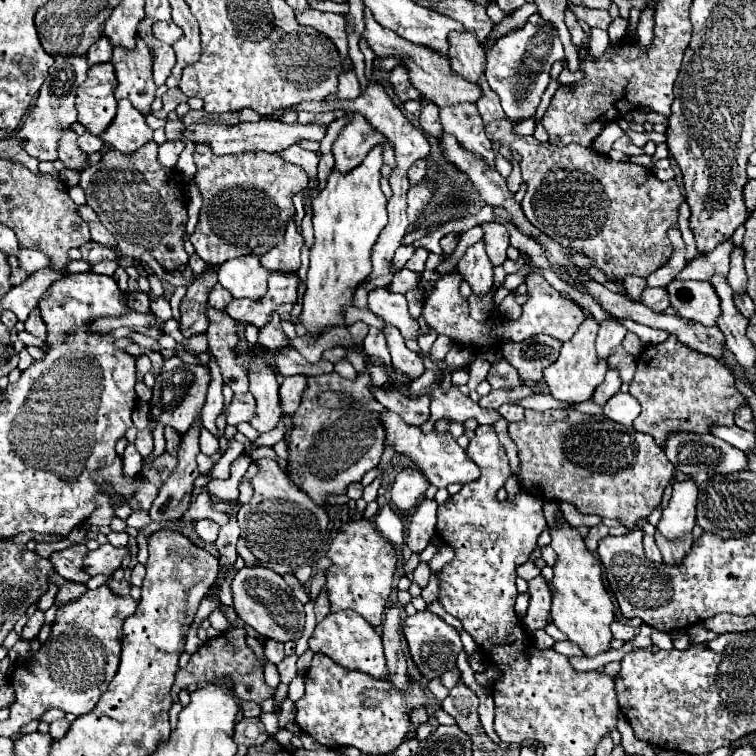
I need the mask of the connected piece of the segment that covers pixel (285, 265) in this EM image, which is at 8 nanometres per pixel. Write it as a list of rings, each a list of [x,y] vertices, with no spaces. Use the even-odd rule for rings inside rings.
[[[290,220],[286,228],[284,242],[266,252],[266,256],[260,258],[262,266],[266,266],[270,272],[284,272],[284,270],[294,270],[298,272],[300,268],[300,248],[302,248],[302,236],[296,230],[294,220]]]

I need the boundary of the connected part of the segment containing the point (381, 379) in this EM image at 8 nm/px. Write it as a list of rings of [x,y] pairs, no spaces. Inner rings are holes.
[[[368,364],[370,366],[370,376],[372,376],[372,384],[380,384],[380,388],[386,384],[388,386],[388,382],[390,380],[386,380],[388,378],[388,374],[384,372],[384,368],[380,368],[380,366],[374,366],[374,364]]]

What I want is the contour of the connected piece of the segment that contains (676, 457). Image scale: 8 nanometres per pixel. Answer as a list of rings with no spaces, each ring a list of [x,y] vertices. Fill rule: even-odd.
[[[672,432],[666,442],[664,442],[664,452],[668,460],[674,464],[676,470],[694,476],[696,472],[720,472],[720,474],[730,474],[730,472],[740,472],[748,468],[748,458],[742,450],[726,444],[724,440],[718,440],[716,436],[710,434],[694,434],[694,432]]]

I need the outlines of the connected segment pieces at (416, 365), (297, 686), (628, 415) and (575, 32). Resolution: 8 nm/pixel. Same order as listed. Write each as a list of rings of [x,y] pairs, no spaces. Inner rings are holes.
[[[390,324],[386,326],[386,340],[388,340],[388,348],[392,354],[392,364],[394,368],[398,368],[402,374],[406,374],[410,380],[416,380],[424,374],[424,360],[410,352],[402,340],[402,336],[398,336],[396,328],[390,328]]]
[[[297,675],[289,684],[287,697],[291,699],[293,702],[298,701],[304,695],[305,692],[304,681],[305,681],[304,677]]]
[[[618,392],[618,394],[614,394],[614,396],[606,402],[604,414],[606,414],[610,420],[618,422],[618,424],[632,426],[632,422],[634,422],[634,420],[638,418],[638,414],[640,414],[640,404],[638,404],[638,400],[636,400],[632,394],[628,394],[628,392]]]
[[[566,10],[566,26],[568,26],[568,30],[570,30],[570,36],[572,36],[572,42],[574,42],[576,50],[580,50],[580,48],[586,48],[586,50],[588,50],[590,34],[586,34],[586,32],[580,28],[576,16],[574,16],[570,10]]]

